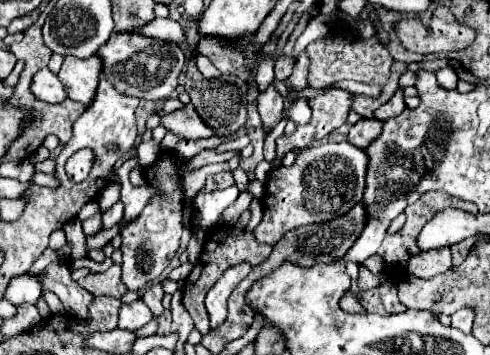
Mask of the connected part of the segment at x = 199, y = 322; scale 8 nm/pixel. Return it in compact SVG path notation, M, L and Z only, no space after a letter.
M214 231L206 245L204 245L204 251L200 253L200 259L198 263L194 265L186 285L184 285L184 297L182 297L182 303L186 307L186 311L190 313L190 317L194 319L194 325L196 329L206 335L210 331L210 321L208 321L208 313L206 313L206 307L204 307L204 297L206 293L212 289L212 285L220 279L220 275L224 275L224 271L228 267L234 267L238 263L250 263L252 267L264 263L264 259L268 259L268 255L272 253L272 247L270 245L264 245L264 243L258 243L254 239L252 233L244 233L244 231Z

